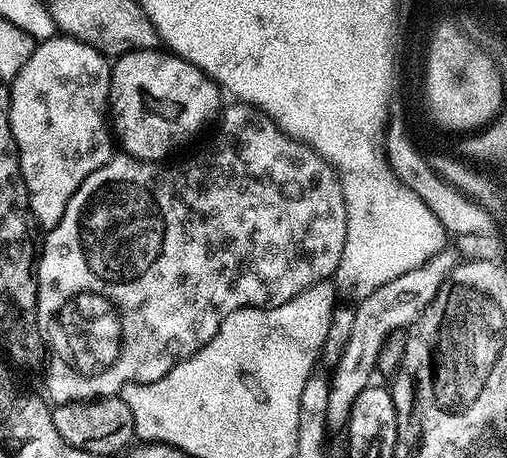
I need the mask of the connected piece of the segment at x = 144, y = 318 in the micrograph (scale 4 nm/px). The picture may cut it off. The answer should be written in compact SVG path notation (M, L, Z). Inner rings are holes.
M231 103L218 114L219 126L211 137L211 142L200 153L187 157L184 161L142 161L126 155L112 155L107 162L69 199L65 215L57 227L46 230L41 241L41 252L37 257L37 323L39 334L45 346L45 366L47 374L43 377L46 400L52 406L68 405L70 401L94 401L103 397L122 394L123 388L136 381L144 385L161 379L177 363L189 359L213 335L217 327L229 319L238 309L268 309L281 303L289 303L301 291L313 287L319 281L334 278L337 263L341 263L341 251L347 238L347 208L343 184L334 165L304 141L291 137L267 113L246 103Z

